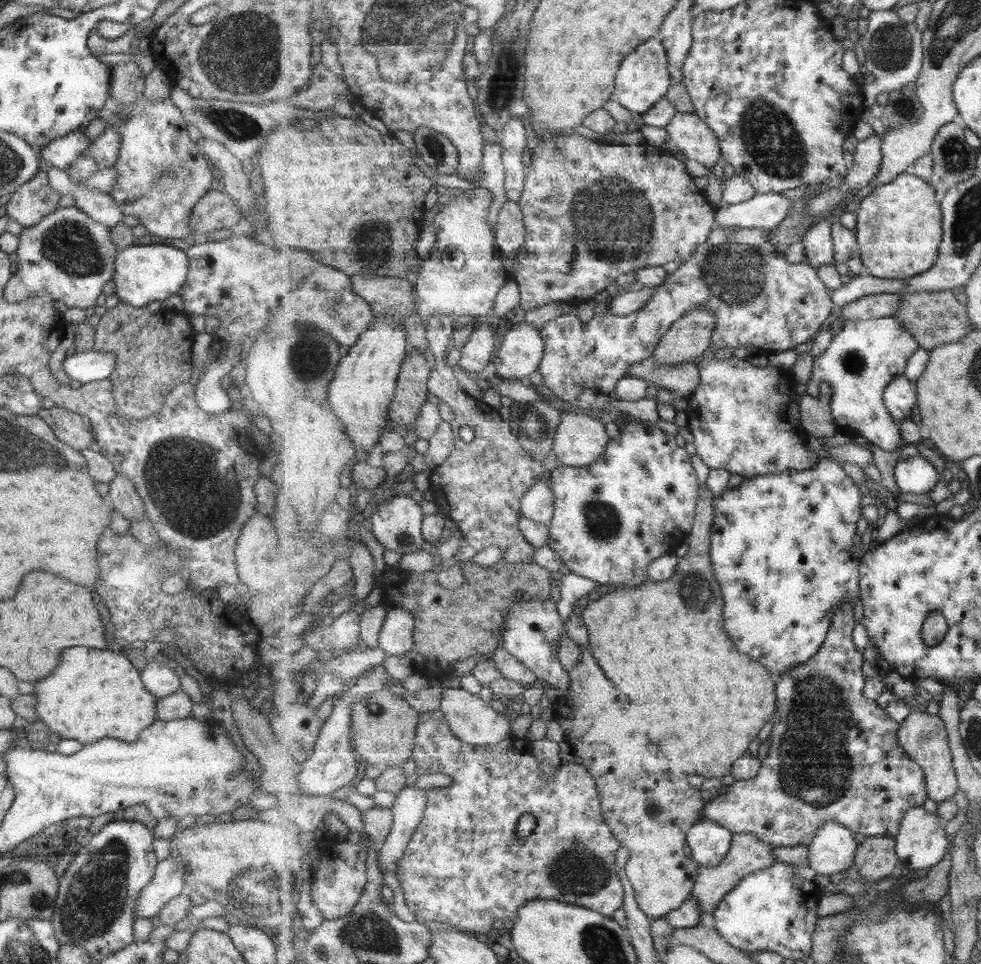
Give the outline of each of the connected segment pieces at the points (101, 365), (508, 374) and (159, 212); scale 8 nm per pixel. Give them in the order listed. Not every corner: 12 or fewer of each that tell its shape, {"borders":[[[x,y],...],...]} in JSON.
{"borders":[[[70,351],[61,368],[82,385],[108,378],[112,354]],[[521,317],[493,359],[506,380],[526,381],[546,353],[543,331]],[[170,95],[108,97],[108,196],[147,233],[191,242],[213,179]]]}

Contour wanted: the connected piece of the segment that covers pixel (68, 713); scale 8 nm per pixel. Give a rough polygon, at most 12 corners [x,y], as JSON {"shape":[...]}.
{"shape":[[65,648],[38,720],[82,746],[157,720],[125,656]]}

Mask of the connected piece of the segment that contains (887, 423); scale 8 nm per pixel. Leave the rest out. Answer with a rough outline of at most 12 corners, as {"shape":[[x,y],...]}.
{"shape":[[897,317],[843,320],[806,393],[838,430],[905,445],[884,395],[920,344]]}

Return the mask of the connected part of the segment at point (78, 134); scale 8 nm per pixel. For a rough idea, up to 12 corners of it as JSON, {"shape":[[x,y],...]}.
{"shape":[[81,129],[40,148],[48,167],[65,171],[87,148]]}

